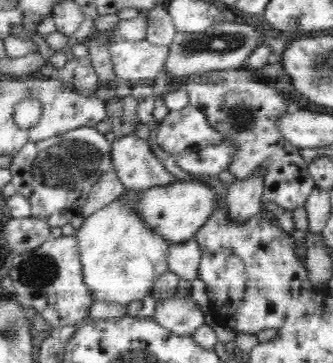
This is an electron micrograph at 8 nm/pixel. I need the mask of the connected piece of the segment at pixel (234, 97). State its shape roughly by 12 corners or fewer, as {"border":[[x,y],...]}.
{"border":[[248,68],[193,74],[190,106],[263,169],[264,201],[303,207],[315,184],[278,128],[284,94]]}

